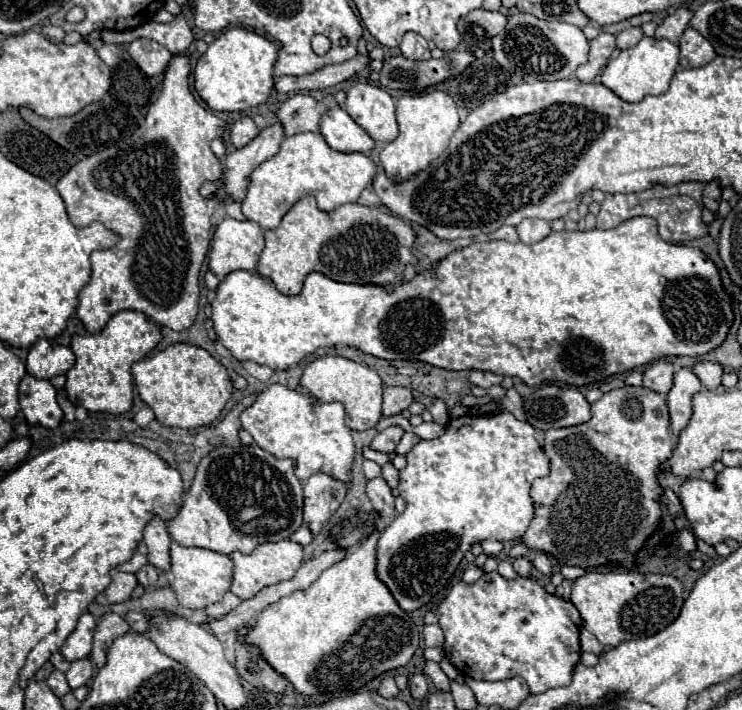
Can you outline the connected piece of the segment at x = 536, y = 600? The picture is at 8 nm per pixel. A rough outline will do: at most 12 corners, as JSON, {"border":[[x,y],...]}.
{"border":[[532,578],[458,582],[434,612],[476,680],[568,686],[582,618]]}

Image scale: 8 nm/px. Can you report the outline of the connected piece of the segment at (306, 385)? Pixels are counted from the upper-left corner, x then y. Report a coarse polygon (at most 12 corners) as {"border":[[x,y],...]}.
{"border":[[344,356],[308,364],[300,386],[342,402],[352,430],[382,418],[380,376]]}

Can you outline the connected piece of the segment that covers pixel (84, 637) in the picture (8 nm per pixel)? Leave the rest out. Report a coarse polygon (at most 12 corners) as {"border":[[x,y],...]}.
{"border":[[84,612],[62,646],[68,662],[88,658],[96,620]]}

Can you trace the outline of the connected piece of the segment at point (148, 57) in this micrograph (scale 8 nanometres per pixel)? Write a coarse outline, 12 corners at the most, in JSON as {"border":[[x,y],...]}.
{"border":[[138,38],[128,46],[132,60],[158,76],[172,54],[158,42]]}

